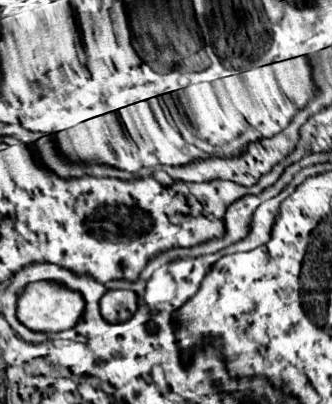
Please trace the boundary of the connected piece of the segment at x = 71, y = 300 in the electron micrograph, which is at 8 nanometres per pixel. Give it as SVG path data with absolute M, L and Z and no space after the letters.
M40 280L40 282L32 282L30 286L26 286L24 292L18 296L16 316L30 330L36 330L36 332L62 332L62 330L74 328L78 324L78 320L84 314L84 306L86 306L86 300L80 292L70 290L62 282Z

